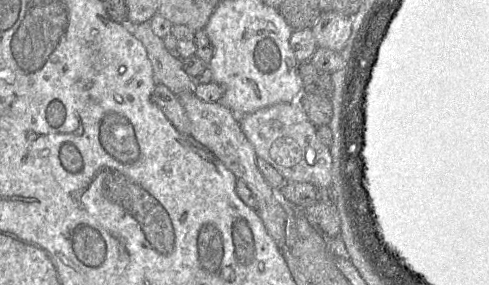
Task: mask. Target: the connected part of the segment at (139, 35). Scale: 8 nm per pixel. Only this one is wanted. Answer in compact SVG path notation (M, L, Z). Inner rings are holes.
M150 21L136 25L134 36L146 49L156 82L168 87L177 97L193 90L194 80L183 70L182 59L169 54L163 39L153 33Z

